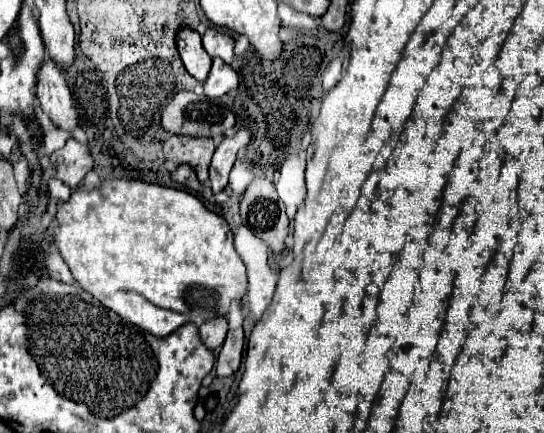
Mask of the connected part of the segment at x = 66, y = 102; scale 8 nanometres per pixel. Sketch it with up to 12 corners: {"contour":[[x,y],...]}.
{"contour":[[53,61],[37,75],[43,113],[63,131],[79,127],[71,91]]}

